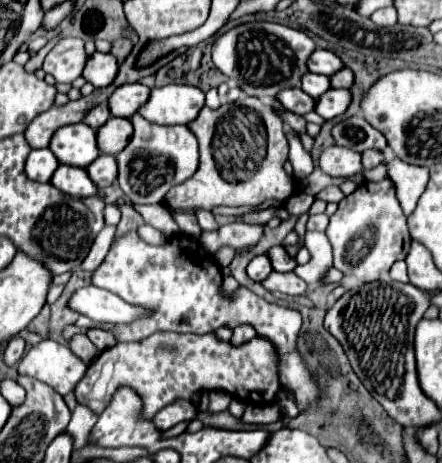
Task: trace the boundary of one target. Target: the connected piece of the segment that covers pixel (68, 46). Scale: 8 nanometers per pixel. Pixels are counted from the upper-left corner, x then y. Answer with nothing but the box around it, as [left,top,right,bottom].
[42,37,88,83]

